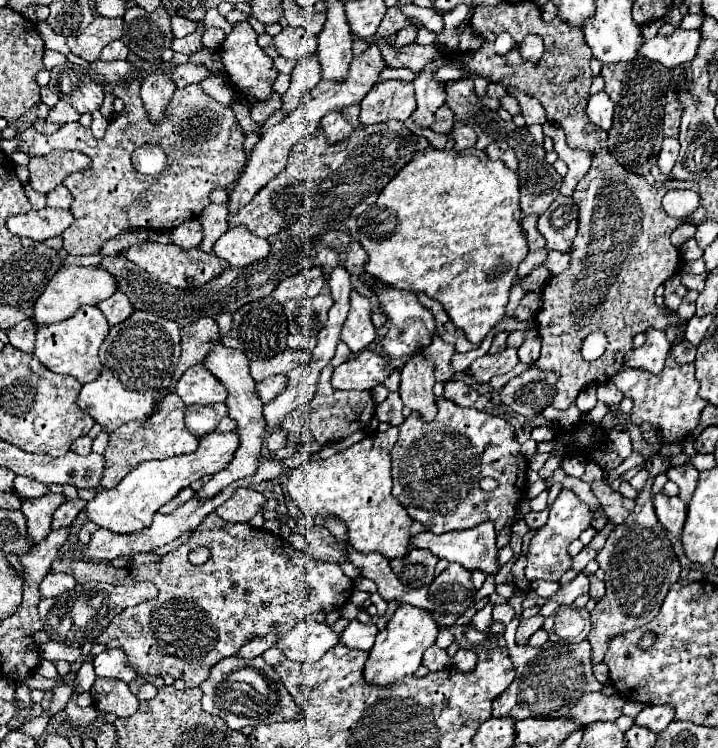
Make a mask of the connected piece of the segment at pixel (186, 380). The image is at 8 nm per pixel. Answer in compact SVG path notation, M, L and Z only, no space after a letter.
M204 362L194 364L188 368L182 378L176 384L176 394L182 398L184 404L214 404L214 402L224 402L228 396L228 390L208 368Z

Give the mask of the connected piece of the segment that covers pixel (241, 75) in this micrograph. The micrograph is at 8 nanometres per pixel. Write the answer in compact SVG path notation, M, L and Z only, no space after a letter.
M240 22L240 24L234 24L234 30L226 36L218 52L224 64L224 76L228 84L242 98L250 98L254 102L266 102L272 96L272 84L278 76L278 70L274 68L274 60L258 46L256 40L258 40L258 34L252 30L252 26L248 22Z

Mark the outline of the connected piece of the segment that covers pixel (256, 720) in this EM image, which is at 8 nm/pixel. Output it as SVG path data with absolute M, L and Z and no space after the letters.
M260 656L252 660L224 658L210 670L210 676L200 684L202 690L202 710L226 720L232 730L242 730L244 726L258 726L282 720L296 720L302 710L292 700L276 672Z

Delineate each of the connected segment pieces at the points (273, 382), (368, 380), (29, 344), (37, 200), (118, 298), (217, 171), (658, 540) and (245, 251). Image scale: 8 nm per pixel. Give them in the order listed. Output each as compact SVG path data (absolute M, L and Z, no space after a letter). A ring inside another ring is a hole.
M278 374L278 376L270 376L268 380L256 384L256 390L258 390L258 396L264 404L268 404L270 400L274 400L278 394L282 394L288 386L288 378Z
M366 348L334 368L332 386L338 390L370 390L376 384L382 384L392 370L392 360Z
M30 318L24 320L24 322L20 322L20 324L16 324L14 328L6 330L6 334L8 334L10 344L12 344L14 348L18 348L18 350L22 350L22 352L26 352L26 354L30 354L30 352L34 350L36 324L32 324Z
M24 184L24 190L26 190L26 196L30 198L32 210L40 210L40 208L44 208L44 206L46 206L46 196L44 196L44 194L40 194L40 192L32 190L32 186L30 186L30 184Z
M114 292L110 298L100 302L98 308L102 310L102 314L104 314L104 318L108 320L110 326L124 322L134 312L132 304L128 302L128 298L122 292Z
M140 78L134 80L124 80L124 84L116 84L114 88L114 96L124 100L124 112L118 114L110 126L106 128L106 134L102 140L96 140L90 132L90 128L80 126L78 122L72 124L64 124L56 134L44 136L32 128L20 132L18 136L24 140L20 150L26 152L28 156L36 156L36 154L44 154L50 150L78 150L84 152L86 156L90 156L92 164L88 170L68 176L64 180L64 186L72 192L74 196L74 204L70 208L70 212L74 214L74 224L62 234L64 238L64 250L68 254L96 254L100 250L100 246L104 242L108 242L110 238L114 238L120 230L124 228L146 228L146 230L172 230L178 224L182 224L184 220L196 218L208 204L210 204L210 192L212 190L232 190L238 174L244 170L248 154L242 148L244 142L244 132L238 126L234 112L230 106L222 106L218 104L214 98L210 98L198 84L186 86L186 88L178 88L170 100L166 118L160 124L152 124L144 112L144 104L140 100ZM144 144L154 144L160 146L166 152L166 168L160 174L154 176L146 176L134 170L132 166L132 152Z
M652 456L646 462L646 470L650 474L642 494L636 498L636 506L628 520L606 538L606 544L602 550L598 550L596 560L600 568L606 572L606 596L596 604L596 608L590 612L592 630L588 634L588 640L592 644L592 662L602 662L606 652L606 642L610 636L618 636L624 632L630 632L638 626L648 624L660 610L662 600L670 586L678 582L680 564L672 550L670 540L666 538L666 532L662 524L656 520L654 506L652 506L652 494L650 486L656 478L656 474L668 470L668 458L666 456Z
M234 226L218 238L214 244L214 254L230 264L230 268L250 266L270 254L270 242L258 238L244 226Z

